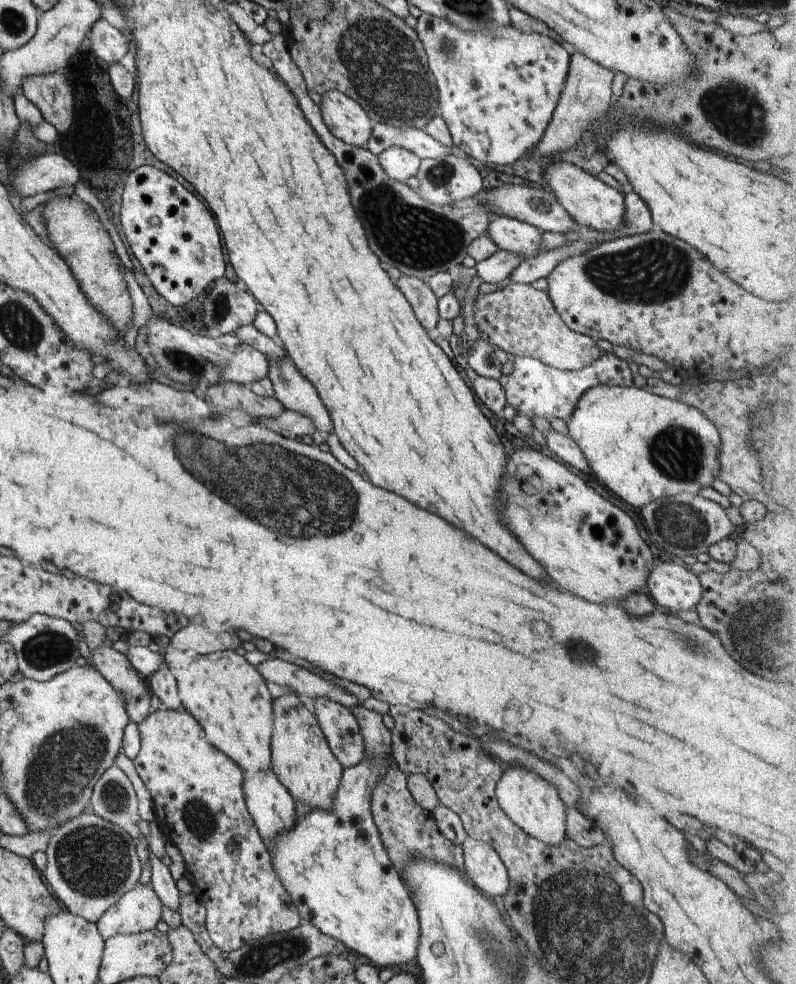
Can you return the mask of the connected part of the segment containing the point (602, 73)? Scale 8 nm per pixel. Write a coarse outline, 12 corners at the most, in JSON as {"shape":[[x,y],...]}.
{"shape":[[580,52],[534,159],[570,150],[613,103],[615,72]]}

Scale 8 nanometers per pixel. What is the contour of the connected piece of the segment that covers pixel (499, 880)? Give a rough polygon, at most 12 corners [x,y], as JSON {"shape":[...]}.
{"shape":[[461,844],[466,876],[490,898],[508,892],[510,879],[490,844]]}

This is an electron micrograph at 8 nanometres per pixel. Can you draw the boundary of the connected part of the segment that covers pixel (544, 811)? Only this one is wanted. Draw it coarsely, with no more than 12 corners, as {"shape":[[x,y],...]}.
{"shape":[[509,766],[496,784],[502,811],[530,838],[558,846],[566,804],[532,770]]}

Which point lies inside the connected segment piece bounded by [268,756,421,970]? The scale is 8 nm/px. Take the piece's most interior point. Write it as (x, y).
(333, 863)

